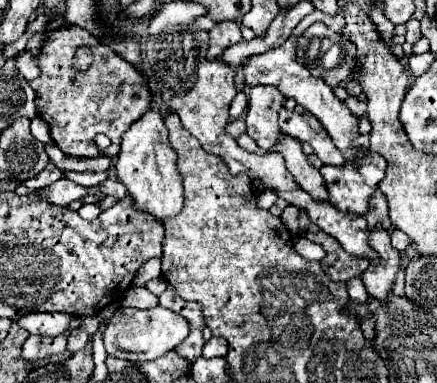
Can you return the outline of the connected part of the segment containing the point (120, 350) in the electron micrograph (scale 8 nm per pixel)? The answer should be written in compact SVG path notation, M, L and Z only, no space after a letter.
M154 307L154 309L118 309L114 319L110 321L108 329L104 331L104 343L106 343L106 351L112 357L118 359L126 359L126 361L152 361L158 359L160 355L176 349L186 337L188 337L190 325L184 317L180 317L178 313L164 309L164 307Z

